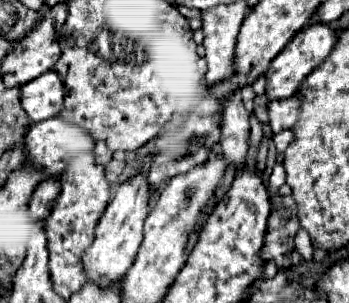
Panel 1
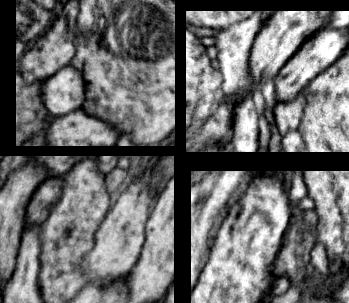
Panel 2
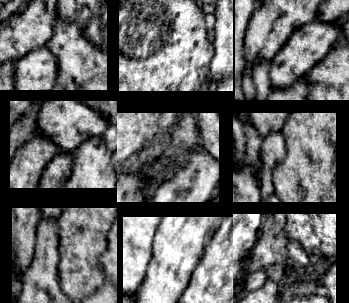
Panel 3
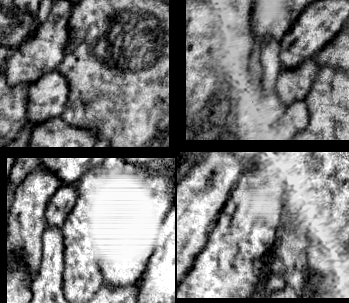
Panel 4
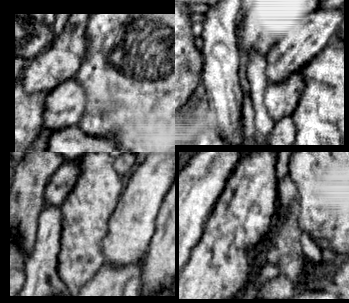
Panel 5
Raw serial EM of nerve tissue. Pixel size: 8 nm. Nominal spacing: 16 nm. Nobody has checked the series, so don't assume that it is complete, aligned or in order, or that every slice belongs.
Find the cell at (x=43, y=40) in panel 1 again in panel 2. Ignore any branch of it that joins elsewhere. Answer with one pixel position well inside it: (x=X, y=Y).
(x=56, y=49)

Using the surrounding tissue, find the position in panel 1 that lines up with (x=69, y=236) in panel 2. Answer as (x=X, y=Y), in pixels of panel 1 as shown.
(x=73, y=229)

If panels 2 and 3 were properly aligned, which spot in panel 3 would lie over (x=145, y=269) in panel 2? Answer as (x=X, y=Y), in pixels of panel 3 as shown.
(x=150, y=290)

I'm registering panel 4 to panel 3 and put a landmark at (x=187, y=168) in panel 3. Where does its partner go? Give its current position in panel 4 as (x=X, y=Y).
(x=204, y=169)

